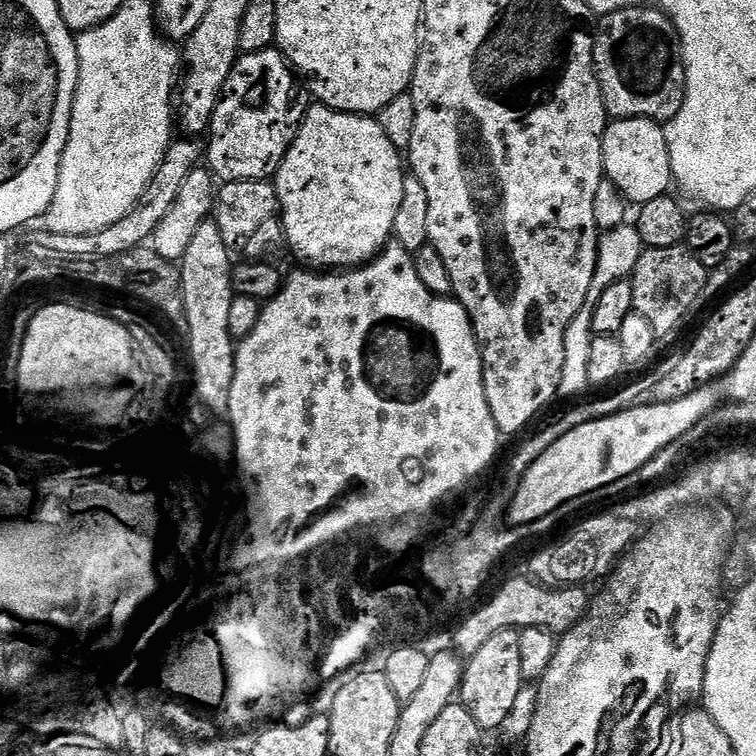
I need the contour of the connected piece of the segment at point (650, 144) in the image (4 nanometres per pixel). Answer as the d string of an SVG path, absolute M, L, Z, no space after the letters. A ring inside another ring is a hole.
M646 118L613 119L604 130L604 175L618 186L626 201L636 206L665 195L674 181L663 127Z

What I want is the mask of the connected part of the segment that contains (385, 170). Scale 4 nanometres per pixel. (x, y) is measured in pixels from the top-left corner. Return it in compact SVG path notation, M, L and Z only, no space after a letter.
M319 102L313 103L313 105L309 112L307 109L303 113L292 145L289 146L288 152L274 177L278 202L280 203L279 211L282 213L286 238L293 257L296 255L298 259L305 260L308 263L305 265L316 270L351 270L367 264L369 260L376 259L393 239L394 217L398 214L398 205L402 203L402 186L406 175L406 164L402 159L401 149L393 146L390 138L386 138L386 134L382 134L382 126L371 115L336 112Z

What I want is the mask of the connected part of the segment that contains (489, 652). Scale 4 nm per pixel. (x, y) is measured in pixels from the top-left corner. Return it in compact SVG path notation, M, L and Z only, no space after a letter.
M514 628L502 630L486 641L486 646L482 646L482 650L478 650L478 654L474 654L467 661L466 675L460 685L458 700L466 710L470 710L474 722L478 722L478 726L485 733L492 734L492 731L502 728L513 709L518 692L525 684L520 632Z

